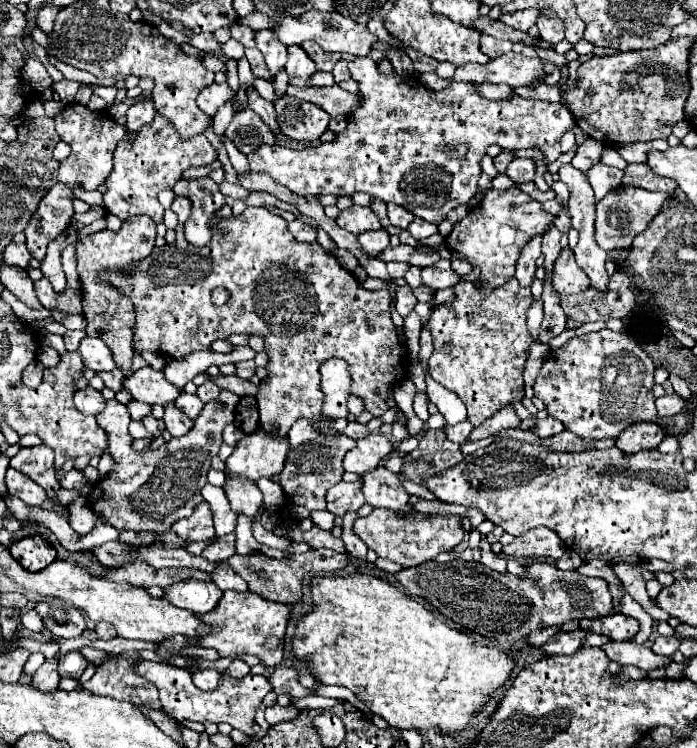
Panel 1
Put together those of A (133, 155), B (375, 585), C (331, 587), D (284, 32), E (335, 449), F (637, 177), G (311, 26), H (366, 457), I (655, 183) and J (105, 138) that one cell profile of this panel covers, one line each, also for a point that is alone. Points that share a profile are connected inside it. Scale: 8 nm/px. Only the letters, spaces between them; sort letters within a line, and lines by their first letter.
A
B C
D G
E
F I
H
J

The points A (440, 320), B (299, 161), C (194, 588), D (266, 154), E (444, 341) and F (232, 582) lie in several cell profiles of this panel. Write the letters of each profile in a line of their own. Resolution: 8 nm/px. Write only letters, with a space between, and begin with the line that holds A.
A E
B D
C
F

